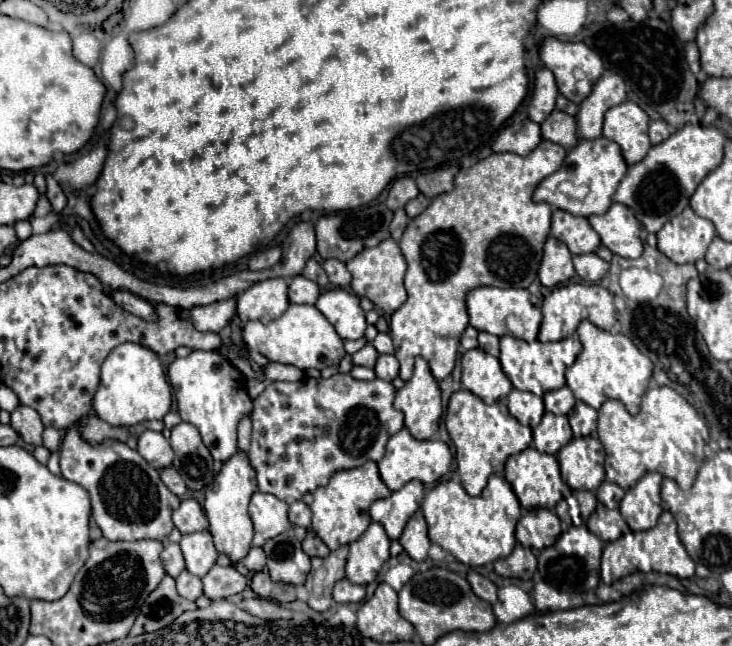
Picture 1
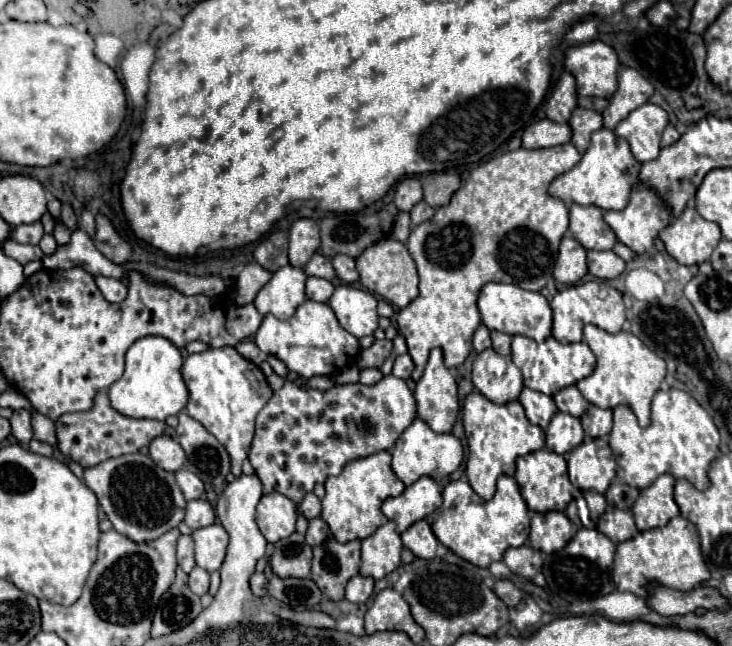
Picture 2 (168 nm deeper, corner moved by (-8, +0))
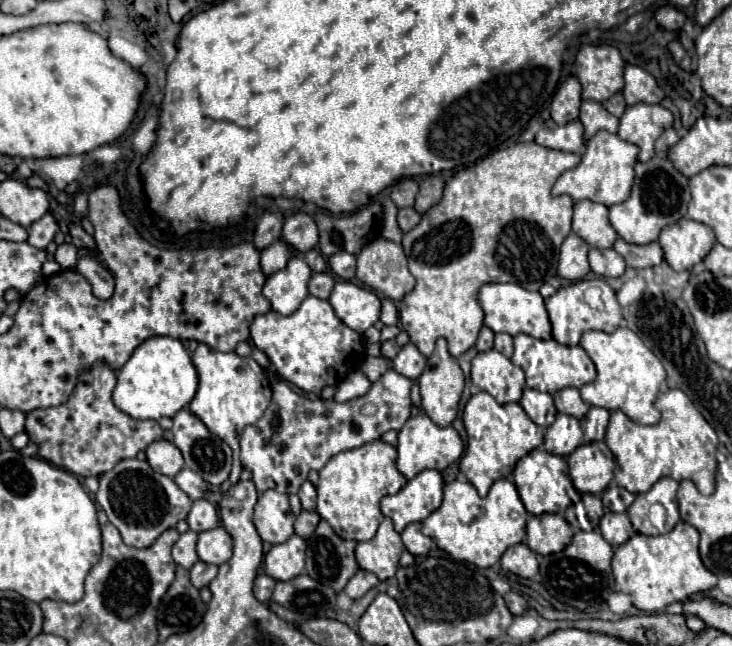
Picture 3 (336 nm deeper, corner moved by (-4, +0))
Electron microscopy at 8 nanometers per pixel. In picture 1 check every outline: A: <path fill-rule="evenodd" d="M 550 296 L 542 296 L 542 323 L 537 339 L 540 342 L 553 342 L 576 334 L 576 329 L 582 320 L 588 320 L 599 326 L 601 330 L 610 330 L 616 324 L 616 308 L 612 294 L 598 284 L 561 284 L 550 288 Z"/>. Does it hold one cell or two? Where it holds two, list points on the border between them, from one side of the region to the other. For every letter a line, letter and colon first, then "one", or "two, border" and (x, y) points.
A: one

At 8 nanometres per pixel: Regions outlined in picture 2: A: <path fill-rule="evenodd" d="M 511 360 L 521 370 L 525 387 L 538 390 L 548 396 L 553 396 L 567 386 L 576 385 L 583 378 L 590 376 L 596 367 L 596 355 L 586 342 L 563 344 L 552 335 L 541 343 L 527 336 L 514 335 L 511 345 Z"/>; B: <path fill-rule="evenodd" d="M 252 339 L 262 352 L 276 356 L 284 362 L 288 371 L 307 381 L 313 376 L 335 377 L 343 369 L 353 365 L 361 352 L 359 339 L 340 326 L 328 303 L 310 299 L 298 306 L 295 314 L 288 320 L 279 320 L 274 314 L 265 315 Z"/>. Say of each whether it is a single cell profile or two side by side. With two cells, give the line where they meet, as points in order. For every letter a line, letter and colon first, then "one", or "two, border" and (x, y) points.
A: one
B: one

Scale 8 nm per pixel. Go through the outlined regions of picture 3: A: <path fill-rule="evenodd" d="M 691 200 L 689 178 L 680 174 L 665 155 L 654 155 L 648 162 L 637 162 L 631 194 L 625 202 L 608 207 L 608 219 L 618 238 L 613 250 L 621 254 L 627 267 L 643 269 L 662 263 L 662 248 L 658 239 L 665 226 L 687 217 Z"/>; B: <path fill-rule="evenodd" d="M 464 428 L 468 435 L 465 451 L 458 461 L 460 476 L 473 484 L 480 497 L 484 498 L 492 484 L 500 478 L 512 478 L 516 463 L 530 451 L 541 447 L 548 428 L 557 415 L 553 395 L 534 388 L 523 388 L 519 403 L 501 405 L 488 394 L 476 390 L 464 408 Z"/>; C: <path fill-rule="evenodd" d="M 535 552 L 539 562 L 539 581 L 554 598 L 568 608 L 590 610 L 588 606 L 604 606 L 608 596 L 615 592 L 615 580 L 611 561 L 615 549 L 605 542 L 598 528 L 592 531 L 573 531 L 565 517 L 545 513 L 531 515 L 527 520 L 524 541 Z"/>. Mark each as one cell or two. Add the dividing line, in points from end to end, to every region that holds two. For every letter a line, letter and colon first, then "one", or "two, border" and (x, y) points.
A: two, border (618, 237), (622, 237), (629, 243), (637, 243), (639, 245), (650, 241), (653, 242)
B: two, border (519, 403), (523, 411), (544, 429)
C: two, border (575, 531), (571, 539), (560, 551), (546, 555), (537, 555)

